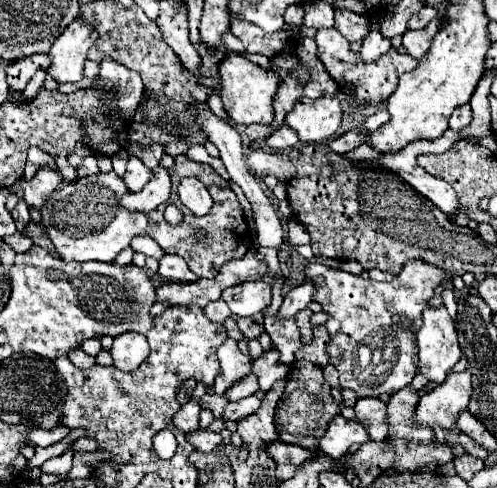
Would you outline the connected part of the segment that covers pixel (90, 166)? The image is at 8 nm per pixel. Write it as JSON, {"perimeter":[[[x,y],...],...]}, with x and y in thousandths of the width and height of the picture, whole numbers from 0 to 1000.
{"perimeter":[[[181,318],[181,322],[165,326],[165,338],[161,338],[153,350],[157,350],[157,363],[173,363],[173,359],[189,359],[189,355],[197,355],[201,346],[197,346],[197,338],[193,338],[193,322]]]}

